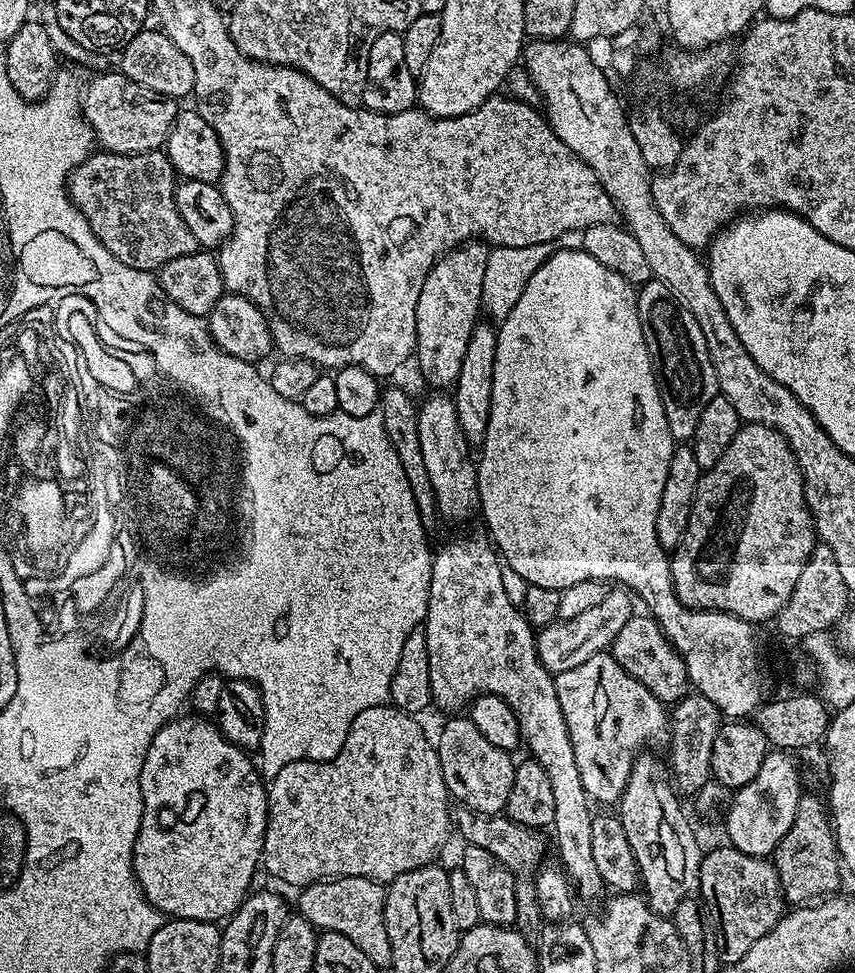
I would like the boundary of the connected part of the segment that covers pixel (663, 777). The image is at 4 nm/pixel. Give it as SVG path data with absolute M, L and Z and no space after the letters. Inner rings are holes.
M640 754L618 801L622 830L626 830L630 850L634 850L634 858L640 867L643 899L659 916L667 917L671 917L678 904L700 887L702 847L694 837L688 836L692 832L692 824L680 809L676 796L678 792L665 763L663 766L656 754ZM680 836L688 836L684 844Z

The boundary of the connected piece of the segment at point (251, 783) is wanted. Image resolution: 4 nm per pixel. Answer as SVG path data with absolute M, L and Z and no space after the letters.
M195 714L177 715L154 734L154 742L150 742L150 750L146 750L146 758L142 762L140 771L140 793L144 809L142 810L142 822L138 830L136 845L132 851L132 868L136 871L136 880L143 890L144 896L161 914L168 918L178 920L207 920L220 922L237 912L244 903L253 887L252 879L256 876L256 868L261 867L262 853L264 850L264 831L268 825L268 788L262 779L257 765L254 763L245 749L237 744L231 744L220 733L219 727L211 719Z

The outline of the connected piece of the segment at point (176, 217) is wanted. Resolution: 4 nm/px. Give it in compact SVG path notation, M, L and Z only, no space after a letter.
M96 150L68 177L67 190L76 209L86 218L88 229L100 239L106 250L110 250L110 254L114 254L114 258L118 258L118 262L143 272L152 272L198 248L194 234L190 234L186 222L182 222L182 214L178 214L177 183L178 173L168 160L167 151L114 153Z

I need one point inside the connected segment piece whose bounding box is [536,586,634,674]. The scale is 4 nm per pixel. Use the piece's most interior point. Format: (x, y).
(567, 643)

